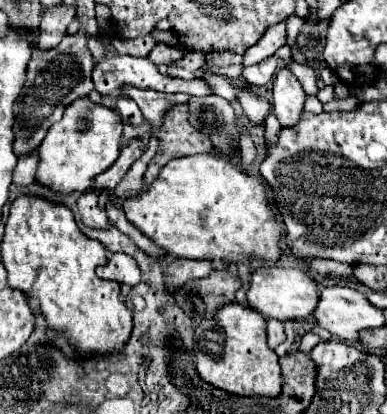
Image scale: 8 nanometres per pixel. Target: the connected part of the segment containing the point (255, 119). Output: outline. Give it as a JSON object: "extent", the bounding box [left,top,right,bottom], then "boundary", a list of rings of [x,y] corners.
{"extent":[236,87,272,125],"boundary":[[[240,87],[236,91],[236,99],[240,101],[240,107],[244,111],[244,115],[254,123],[254,125],[262,125],[266,121],[266,117],[270,115],[272,107],[270,107],[270,99],[258,93],[252,93],[244,87]]]}

